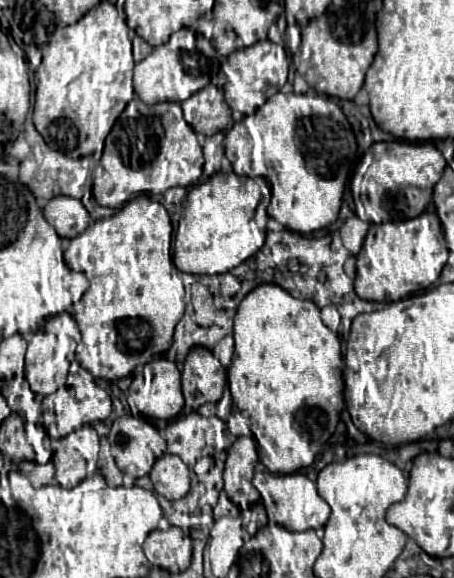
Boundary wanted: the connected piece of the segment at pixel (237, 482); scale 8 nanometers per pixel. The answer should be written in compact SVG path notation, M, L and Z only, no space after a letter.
M239 437L229 449L225 461L223 471L225 493L239 509L247 509L249 505L259 501L257 491L251 487L255 459L257 459L255 441L251 437Z

